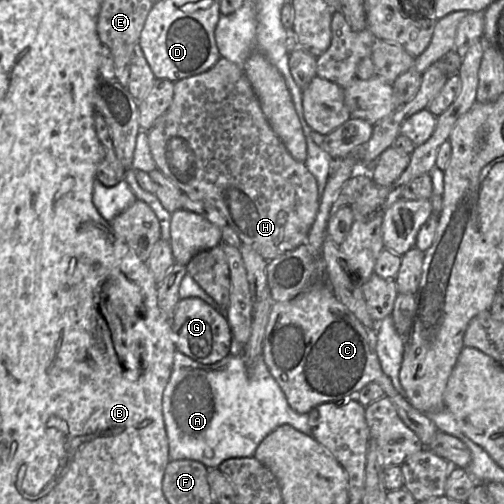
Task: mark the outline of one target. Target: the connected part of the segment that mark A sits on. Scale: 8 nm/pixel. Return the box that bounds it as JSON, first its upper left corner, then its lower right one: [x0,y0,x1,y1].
[162,339,311,469]

